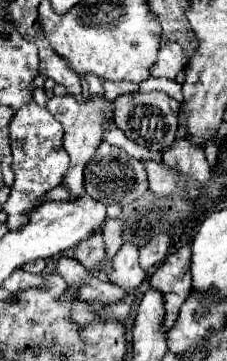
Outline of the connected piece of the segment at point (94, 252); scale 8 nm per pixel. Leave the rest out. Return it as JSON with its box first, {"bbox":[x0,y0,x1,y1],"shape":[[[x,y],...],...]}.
{"bbox":[76,231,110,279],"shape":[[[96,231],[92,237],[88,237],[86,241],[82,241],[76,249],[76,259],[86,267],[92,269],[94,265],[104,261],[104,271],[102,271],[102,279],[106,277],[106,271],[110,271],[110,261],[106,261],[106,251],[104,251],[104,241],[102,241],[102,233]]]}

